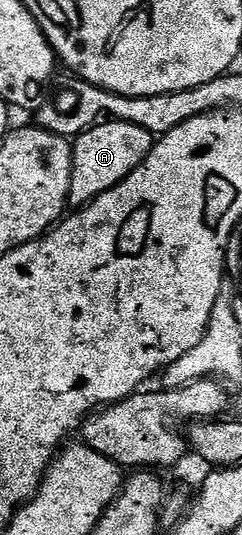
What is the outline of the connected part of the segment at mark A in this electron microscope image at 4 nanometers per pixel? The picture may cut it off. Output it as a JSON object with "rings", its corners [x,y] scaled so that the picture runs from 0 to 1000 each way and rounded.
{"rings":[[[417,226],[298,265],[298,327],[277,383],[326,389],[384,378],[409,363],[434,363],[504,336],[521,336],[603,299],[636,271],[636,252],[603,239],[533,228]]]}

